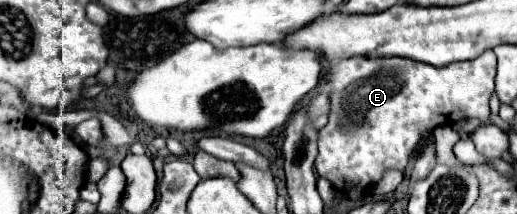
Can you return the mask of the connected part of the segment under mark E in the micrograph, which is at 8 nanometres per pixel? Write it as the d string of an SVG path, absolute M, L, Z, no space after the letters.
M492 50L482 52L478 58L468 62L452 62L448 66L430 66L424 62L416 62L410 58L366 58L352 56L340 60L330 68L328 82L332 84L332 110L328 124L320 130L318 148L320 154L316 158L316 170L322 178L330 180L332 186L346 194L350 186L374 186L380 182L382 174L388 168L406 170L410 154L418 146L424 128L432 130L440 124L452 124L462 118L478 118L486 122L490 116L488 100L494 92L494 76L496 76L496 56Z

